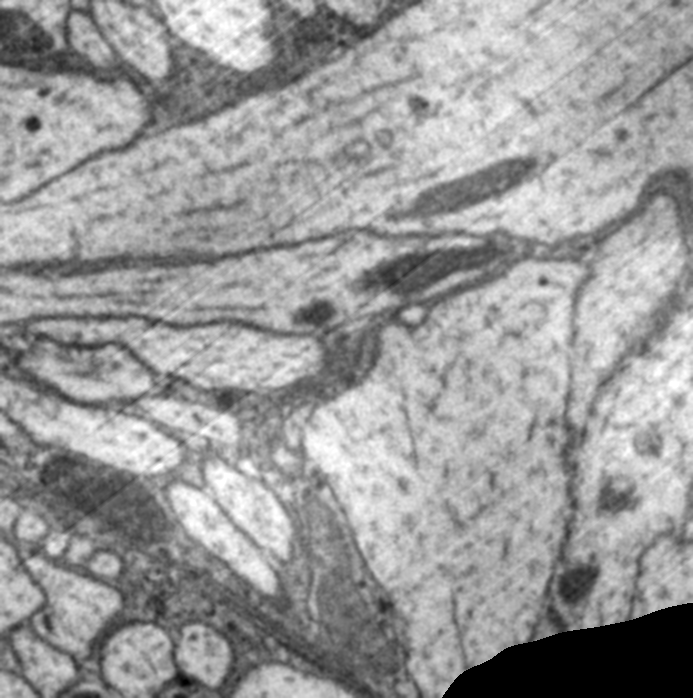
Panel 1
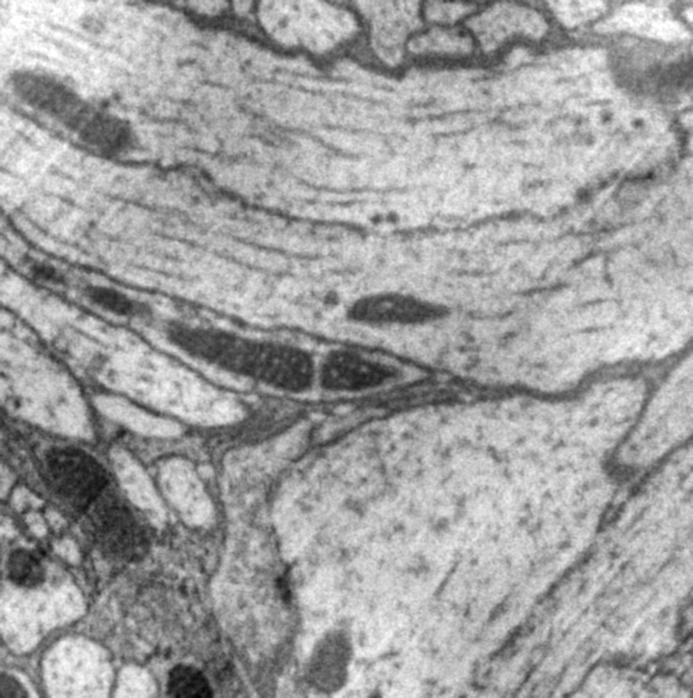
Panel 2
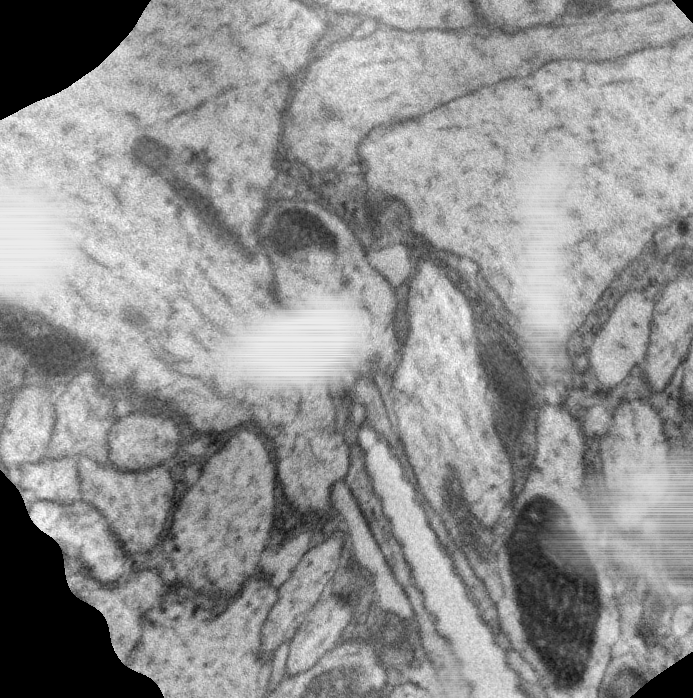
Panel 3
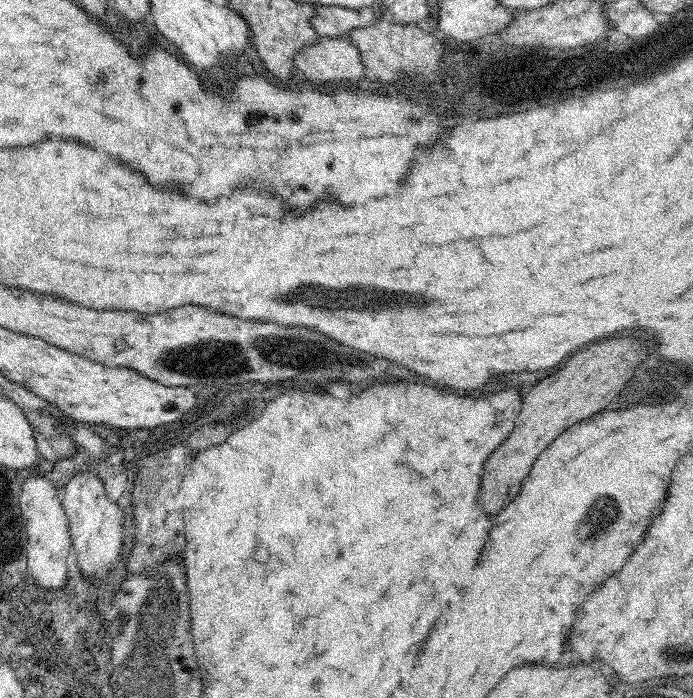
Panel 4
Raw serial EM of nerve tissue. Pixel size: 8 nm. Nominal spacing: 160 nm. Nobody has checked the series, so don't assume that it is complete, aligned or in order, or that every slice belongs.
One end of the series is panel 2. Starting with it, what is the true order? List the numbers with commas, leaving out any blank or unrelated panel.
2, 4, 1, 3

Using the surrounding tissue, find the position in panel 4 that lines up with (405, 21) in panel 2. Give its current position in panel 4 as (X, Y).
(275, 19)

